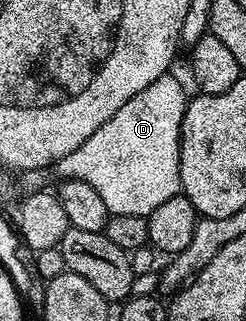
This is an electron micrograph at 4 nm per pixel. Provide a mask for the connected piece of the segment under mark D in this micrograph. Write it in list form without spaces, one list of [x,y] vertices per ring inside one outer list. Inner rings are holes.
[[[165,72],[150,88],[142,88],[138,96],[126,100],[86,144],[74,148],[58,163],[58,170],[65,179],[90,184],[102,196],[109,215],[147,218],[158,204],[181,193],[180,129],[189,101],[190,94],[184,91],[183,84],[172,72]]]

